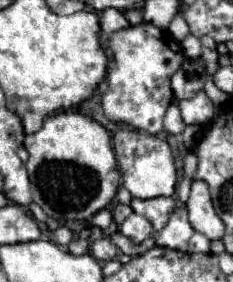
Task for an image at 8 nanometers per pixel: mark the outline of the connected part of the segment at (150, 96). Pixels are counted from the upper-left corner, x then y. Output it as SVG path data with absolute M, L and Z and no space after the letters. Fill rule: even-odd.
M138 24L118 30L110 36L110 74L108 90L102 94L102 108L112 122L126 122L134 128L144 128L148 134L162 132L162 120L168 104L172 102L170 78L184 62L182 46L170 32L164 32L152 24Z

